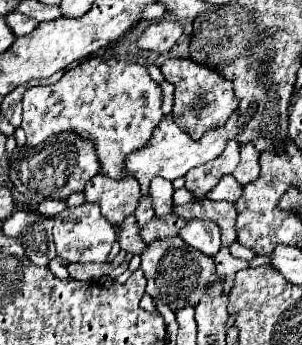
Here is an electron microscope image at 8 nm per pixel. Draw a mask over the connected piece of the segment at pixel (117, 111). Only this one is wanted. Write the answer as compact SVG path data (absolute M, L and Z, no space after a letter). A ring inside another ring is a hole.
M102 57L92 58L92 61L66 71L64 77L52 85L30 87L22 97L22 105L24 105L22 129L26 133L28 147L40 145L54 133L76 133L82 139L88 139L94 143L94 149L102 167L102 175L112 177L116 181L128 177L126 167L124 167L126 157L146 147L154 135L154 129L164 119L164 113L160 109L162 87L156 81L152 81L146 65L126 63L118 59L102 59Z

